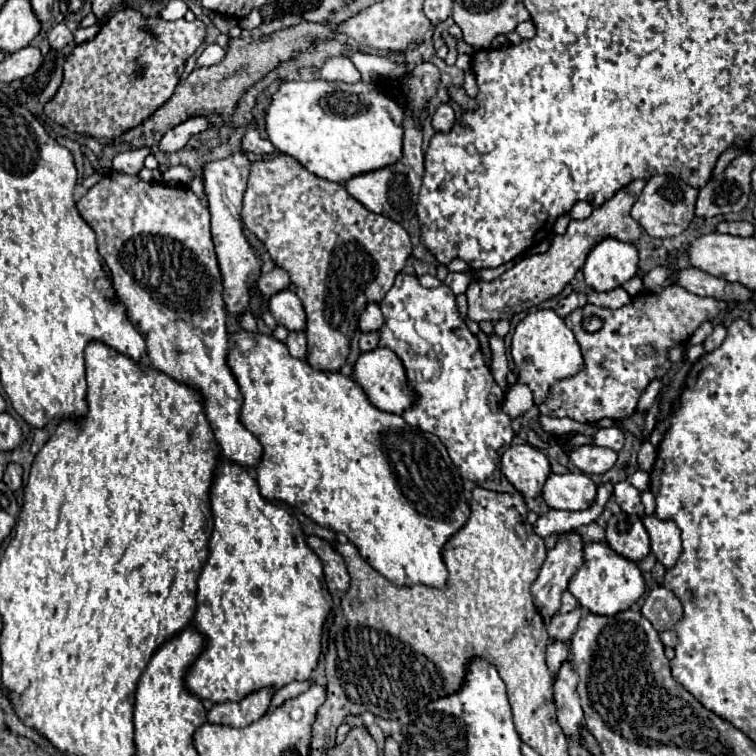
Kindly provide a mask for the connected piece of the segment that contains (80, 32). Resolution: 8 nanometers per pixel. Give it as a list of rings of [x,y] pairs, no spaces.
[[[96,23],[96,25],[90,25],[90,27],[78,27],[78,29],[74,31],[74,41],[76,41],[76,43],[90,41],[90,39],[96,37],[98,31],[100,31],[100,25],[98,25],[98,23]]]

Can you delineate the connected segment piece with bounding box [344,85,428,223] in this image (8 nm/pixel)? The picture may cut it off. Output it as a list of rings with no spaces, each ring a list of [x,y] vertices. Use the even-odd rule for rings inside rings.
[[[390,85],[386,87],[388,93],[398,101],[398,105],[404,111],[404,145],[402,145],[402,157],[392,163],[386,165],[382,169],[376,171],[368,171],[362,175],[354,175],[352,179],[348,179],[344,185],[348,189],[348,193],[358,199],[368,211],[384,215],[392,221],[408,221],[416,215],[416,203],[418,203],[418,191],[422,185],[422,173],[424,173],[424,153],[422,153],[422,123],[428,119],[428,109],[422,109],[420,113],[414,111],[412,105],[408,105],[400,95],[402,91],[398,89],[398,85]]]

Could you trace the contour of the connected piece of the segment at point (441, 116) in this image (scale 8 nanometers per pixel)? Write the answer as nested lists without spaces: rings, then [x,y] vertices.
[[[442,103],[432,117],[432,127],[434,127],[434,131],[448,131],[452,127],[454,119],[456,119],[454,109],[448,103]]]

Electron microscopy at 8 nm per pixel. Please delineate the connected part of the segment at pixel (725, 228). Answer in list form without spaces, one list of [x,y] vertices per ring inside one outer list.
[[[724,221],[724,223],[718,223],[716,231],[728,233],[728,235],[738,235],[738,237],[752,237],[754,227],[748,221],[732,221],[732,223]]]

